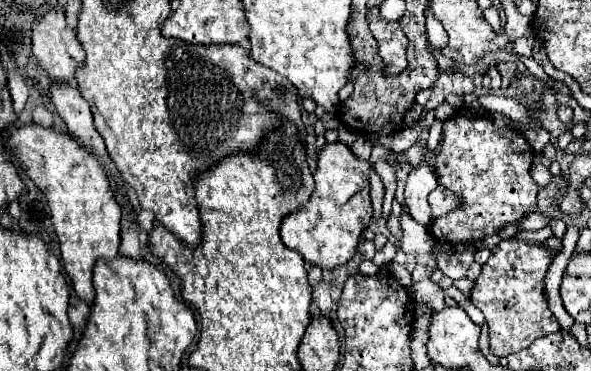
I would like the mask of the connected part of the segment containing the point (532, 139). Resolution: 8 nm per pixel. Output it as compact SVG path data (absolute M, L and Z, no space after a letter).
M537 129L537 131L533 131L533 133L527 135L527 141L529 141L529 145L531 145L533 151L543 151L543 147L549 143L549 131Z

